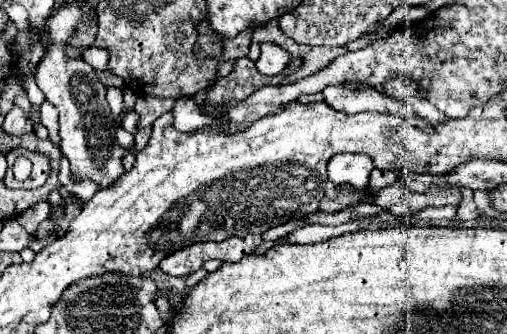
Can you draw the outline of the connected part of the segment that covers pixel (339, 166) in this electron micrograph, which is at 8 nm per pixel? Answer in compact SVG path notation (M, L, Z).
M337 154L327 164L327 176L335 186L351 184L359 190L365 190L369 186L371 170L373 160L365 154Z

